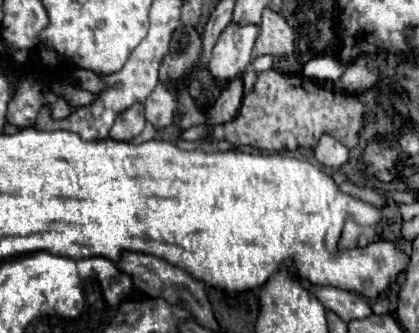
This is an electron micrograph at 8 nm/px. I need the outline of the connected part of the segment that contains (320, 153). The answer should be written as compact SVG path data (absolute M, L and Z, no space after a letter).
M324 134L318 138L318 144L314 148L314 156L322 166L340 168L348 160L348 148L340 144L336 138Z

